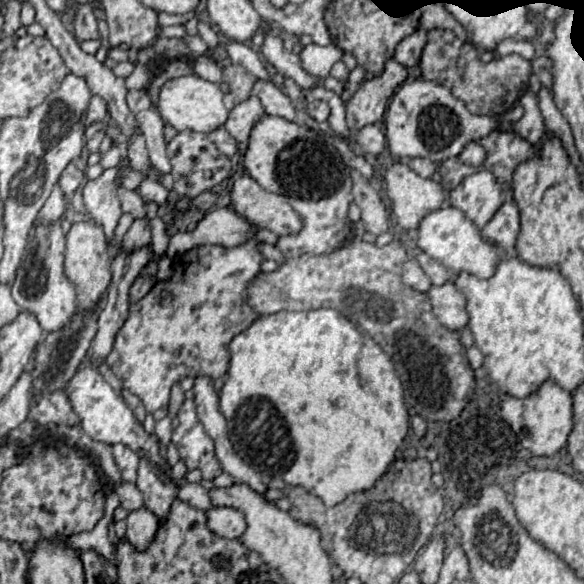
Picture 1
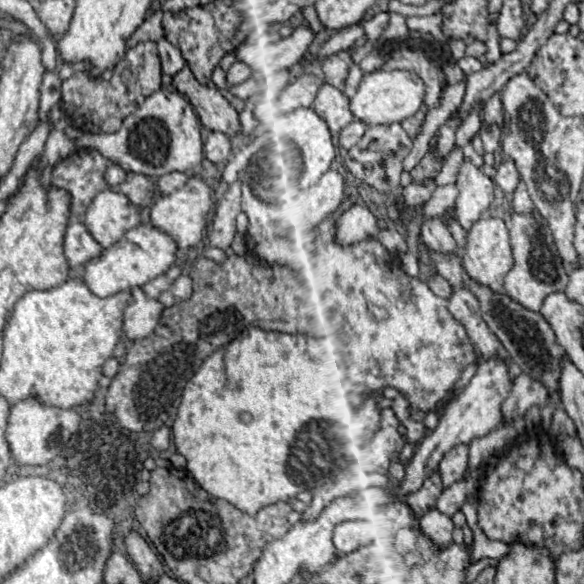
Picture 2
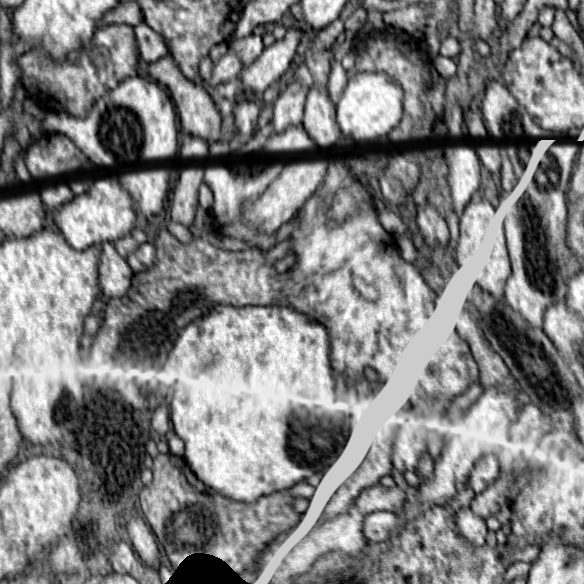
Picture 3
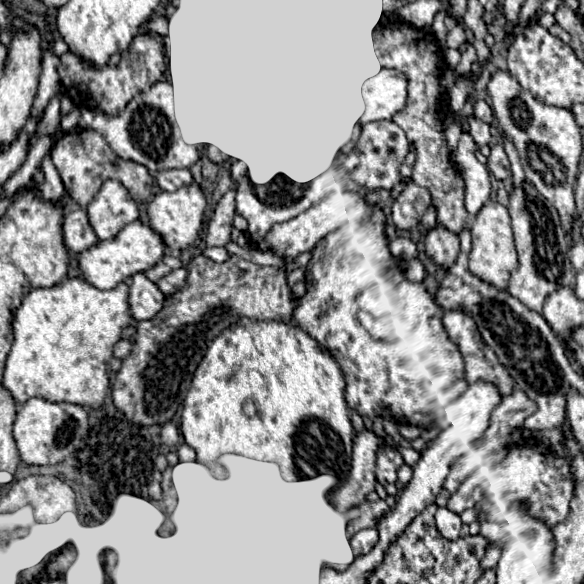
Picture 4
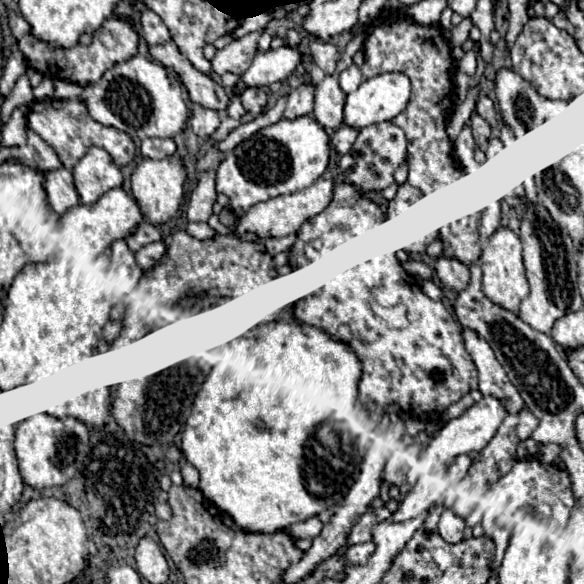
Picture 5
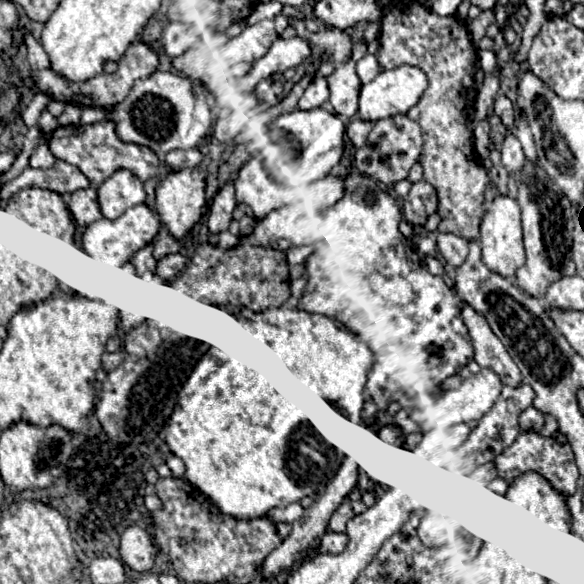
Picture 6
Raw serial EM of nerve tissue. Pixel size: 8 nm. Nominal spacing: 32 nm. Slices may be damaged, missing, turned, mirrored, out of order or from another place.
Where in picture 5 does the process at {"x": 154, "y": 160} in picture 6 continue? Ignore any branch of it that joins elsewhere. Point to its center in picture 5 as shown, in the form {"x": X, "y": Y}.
{"x": 65, "y": 126}

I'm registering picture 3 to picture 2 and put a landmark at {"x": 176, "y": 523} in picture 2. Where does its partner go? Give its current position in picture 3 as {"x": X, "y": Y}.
{"x": 175, "y": 516}

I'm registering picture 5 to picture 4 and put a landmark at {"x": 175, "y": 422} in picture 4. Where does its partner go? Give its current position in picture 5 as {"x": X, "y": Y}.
{"x": 178, "y": 443}

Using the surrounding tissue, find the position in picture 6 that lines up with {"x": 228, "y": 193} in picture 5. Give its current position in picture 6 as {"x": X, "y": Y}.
{"x": 249, "y": 199}

